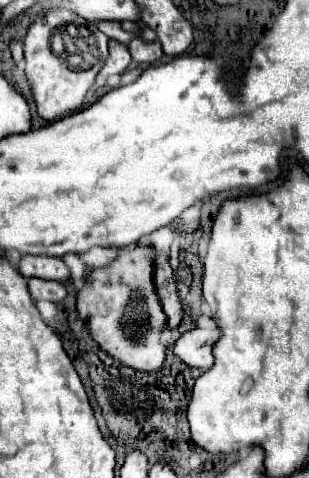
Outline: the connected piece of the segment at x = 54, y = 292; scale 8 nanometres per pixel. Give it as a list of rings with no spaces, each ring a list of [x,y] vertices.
[[[33,277],[33,279],[29,279],[27,283],[29,283],[31,297],[33,297],[35,301],[45,299],[45,301],[59,303],[59,301],[63,301],[65,295],[67,295],[67,289],[65,289],[63,283],[59,283],[59,281],[47,281],[47,279],[37,279],[37,277]]]

